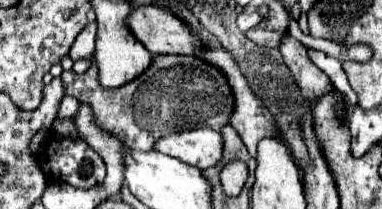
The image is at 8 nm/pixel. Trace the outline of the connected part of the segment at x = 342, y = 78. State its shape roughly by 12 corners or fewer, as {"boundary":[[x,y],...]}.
{"boundary":[[309,50],[313,62],[331,78],[335,86],[353,106],[357,94],[351,90],[341,62]]}

